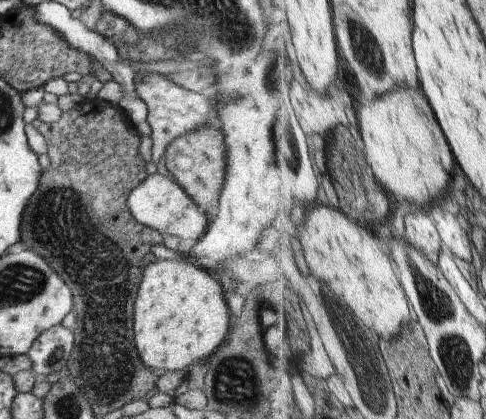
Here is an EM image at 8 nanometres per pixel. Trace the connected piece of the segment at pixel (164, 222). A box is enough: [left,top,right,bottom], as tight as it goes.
[128,175,209,240]

